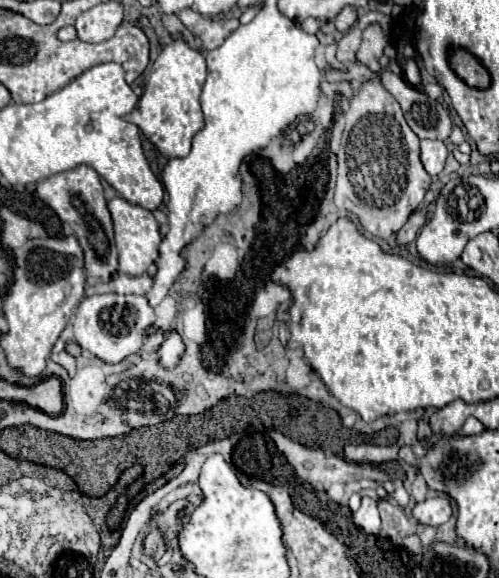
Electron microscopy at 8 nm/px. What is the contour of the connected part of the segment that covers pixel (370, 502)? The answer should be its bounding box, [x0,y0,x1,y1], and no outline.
[354,497,380,535]

